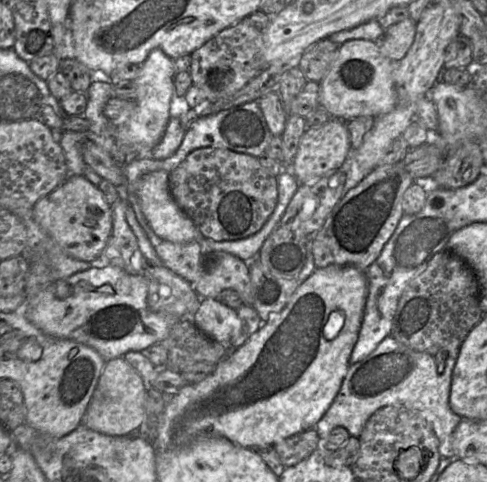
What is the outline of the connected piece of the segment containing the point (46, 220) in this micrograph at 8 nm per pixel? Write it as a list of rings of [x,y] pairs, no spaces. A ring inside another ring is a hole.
[[[70,175],[48,195],[39,199],[33,207],[33,217],[43,231],[69,256],[93,262],[104,250],[112,231],[112,206],[110,206],[98,186],[83,175]]]

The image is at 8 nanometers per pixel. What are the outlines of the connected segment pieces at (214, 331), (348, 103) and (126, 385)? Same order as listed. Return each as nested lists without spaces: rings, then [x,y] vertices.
[[[214,298],[201,299],[192,320],[201,332],[224,346],[240,331],[237,311]]]
[[[349,40],[341,44],[326,76],[319,83],[319,102],[332,118],[349,121],[360,116],[377,118],[391,112],[397,103],[393,80],[394,62],[383,55],[376,41]]]
[[[123,358],[106,361],[82,424],[111,436],[137,435],[145,416],[146,388],[140,374]]]

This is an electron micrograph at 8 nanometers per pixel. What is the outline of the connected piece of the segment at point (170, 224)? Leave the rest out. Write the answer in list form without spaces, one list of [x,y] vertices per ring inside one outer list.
[[[157,170],[147,173],[138,179],[137,197],[141,211],[153,232],[161,239],[173,243],[198,241],[201,233],[171,195],[168,176],[169,173],[165,170]]]

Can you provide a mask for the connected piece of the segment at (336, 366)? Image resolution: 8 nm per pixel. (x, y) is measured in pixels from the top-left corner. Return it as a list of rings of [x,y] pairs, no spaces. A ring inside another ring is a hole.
[[[328,266],[316,269],[307,280],[299,284],[286,306],[279,313],[270,317],[266,322],[263,322],[260,328],[244,344],[217,363],[213,373],[200,382],[187,384],[169,399],[159,417],[156,427],[154,441],[156,452],[157,450],[182,447],[192,443],[196,439],[207,436],[218,436],[244,448],[261,448],[273,446],[286,438],[315,428],[318,421],[323,417],[335,399],[349,369],[349,358],[358,339],[367,296],[368,282],[363,271],[353,266]]]

